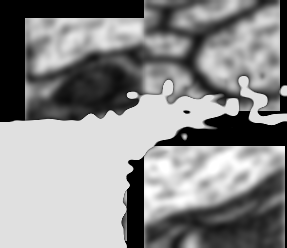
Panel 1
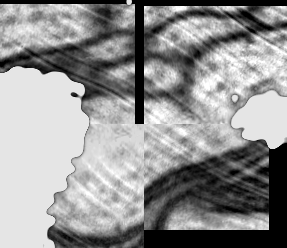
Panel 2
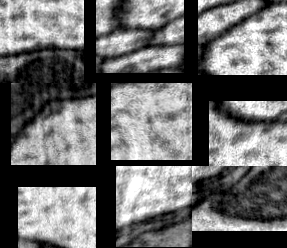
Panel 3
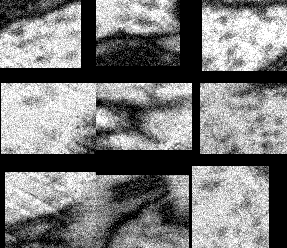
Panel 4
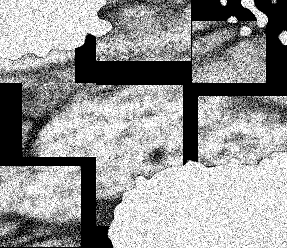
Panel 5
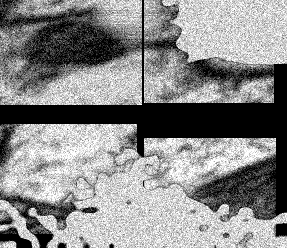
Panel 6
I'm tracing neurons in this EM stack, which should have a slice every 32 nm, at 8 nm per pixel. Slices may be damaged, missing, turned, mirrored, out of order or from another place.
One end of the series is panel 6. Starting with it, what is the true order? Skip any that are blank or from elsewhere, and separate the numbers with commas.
6, 5, 1, 3, 2, 4

